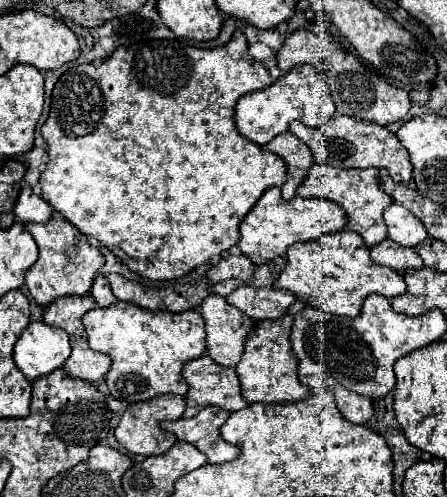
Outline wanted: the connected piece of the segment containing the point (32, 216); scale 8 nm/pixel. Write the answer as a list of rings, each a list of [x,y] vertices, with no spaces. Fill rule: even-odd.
[[[25,186],[17,198],[13,212],[19,222],[47,222],[53,214],[53,208],[41,196],[37,196],[33,188]]]

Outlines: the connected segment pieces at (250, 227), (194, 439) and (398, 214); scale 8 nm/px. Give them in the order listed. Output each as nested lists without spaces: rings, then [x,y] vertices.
[[[269,188],[241,220],[241,238],[237,246],[253,264],[267,264],[269,260],[283,256],[291,244],[307,242],[327,232],[339,232],[345,228],[345,224],[345,210],[341,210],[341,206],[335,206],[335,202],[331,200],[301,196],[295,196],[293,200],[283,200],[279,188]]]
[[[217,406],[203,408],[193,418],[179,418],[175,422],[161,422],[161,426],[173,432],[179,440],[197,446],[211,464],[223,464],[227,460],[235,460],[241,450],[233,444],[223,442],[219,436],[221,424],[229,418],[229,412]]]
[[[393,202],[385,210],[383,218],[389,228],[389,238],[397,244],[417,246],[419,242],[423,242],[427,238],[427,230],[425,230],[423,222],[417,216],[413,216],[405,206],[399,206]]]

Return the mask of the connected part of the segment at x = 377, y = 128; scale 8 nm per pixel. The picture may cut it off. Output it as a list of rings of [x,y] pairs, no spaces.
[[[333,116],[327,124],[313,128],[301,122],[291,122],[289,130],[299,136],[313,152],[315,162],[323,162],[337,168],[387,168],[391,178],[399,184],[407,184],[413,174],[413,164],[407,154],[407,148],[397,140],[393,132],[375,122],[353,120],[349,116]]]

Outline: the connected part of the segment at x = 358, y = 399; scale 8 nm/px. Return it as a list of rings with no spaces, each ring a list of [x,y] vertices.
[[[335,386],[333,390],[335,394],[335,402],[337,402],[337,408],[339,412],[349,420],[349,422],[355,422],[355,424],[365,424],[369,418],[371,418],[371,398],[367,396],[359,396],[359,394],[353,394],[349,390],[345,390],[343,386]]]

